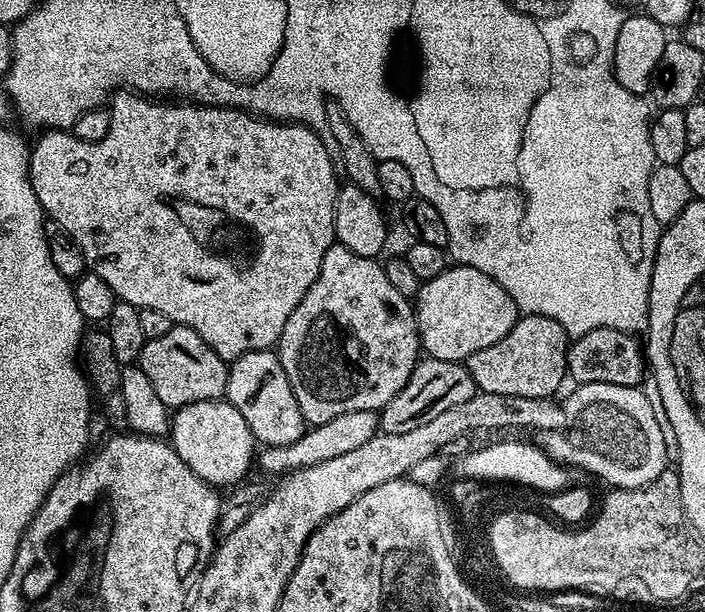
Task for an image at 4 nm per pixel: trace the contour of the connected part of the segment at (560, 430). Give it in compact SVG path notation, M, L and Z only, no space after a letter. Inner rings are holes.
M590 382L577 384L571 389L565 400L562 400L564 419L566 423L549 432L539 433L538 444L550 459L561 465L589 472L600 480L605 480L612 488L641 488L658 474L662 474L669 467L670 461L666 454L666 442L662 442L662 426L660 417L647 400L643 387L614 386L610 382Z

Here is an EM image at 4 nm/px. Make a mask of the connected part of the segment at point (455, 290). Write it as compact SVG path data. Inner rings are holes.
M449 266L442 274L438 274L438 278L421 283L420 292L414 297L414 307L420 347L433 360L467 361L470 354L486 350L486 346L494 346L498 338L506 338L518 319L516 304L508 298L506 290L494 282L494 278L486 278L482 270L463 266Z

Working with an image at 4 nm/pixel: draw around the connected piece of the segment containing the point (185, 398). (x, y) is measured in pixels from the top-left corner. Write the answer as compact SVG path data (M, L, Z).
M181 324L166 330L162 338L145 340L138 367L144 371L146 378L150 378L158 398L162 398L169 410L181 408L190 402L219 400L228 390L229 365L214 349L206 346L202 338L198 338L194 330Z

